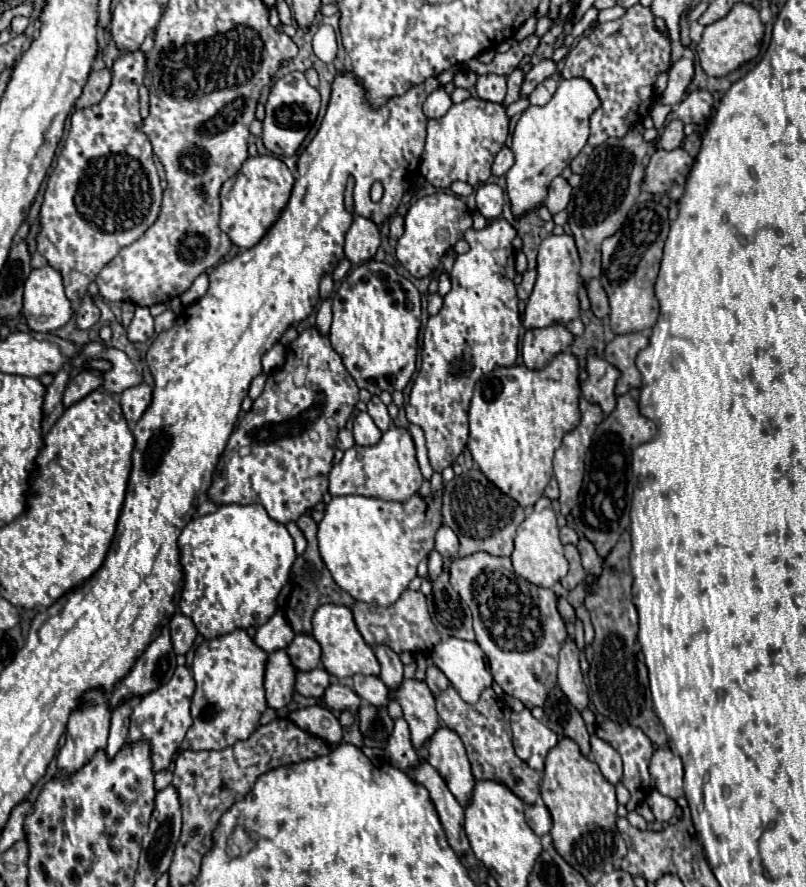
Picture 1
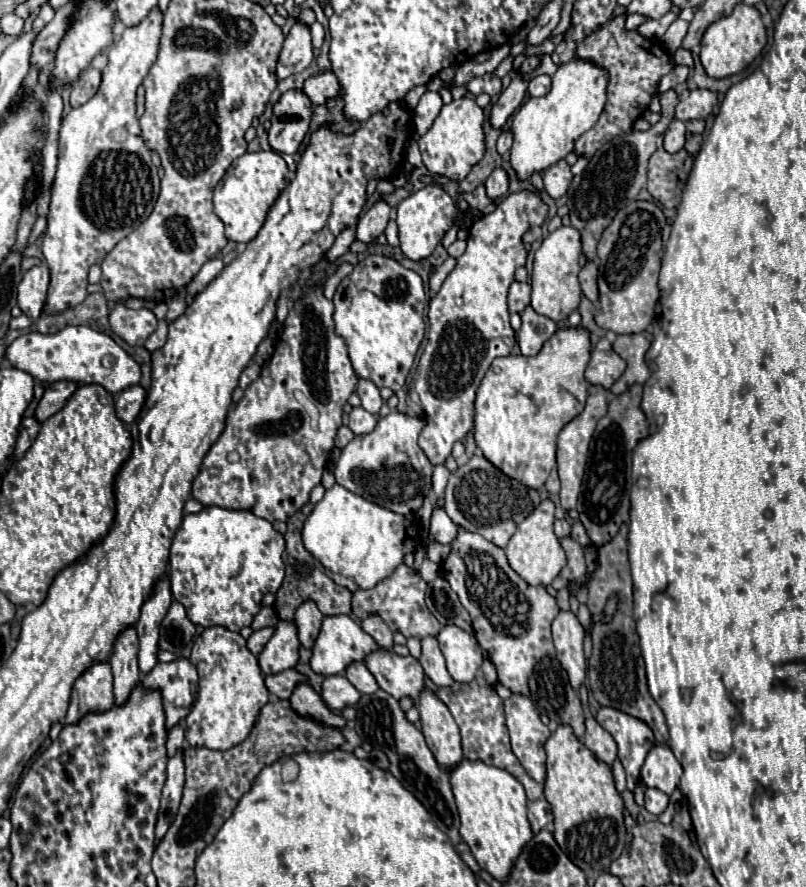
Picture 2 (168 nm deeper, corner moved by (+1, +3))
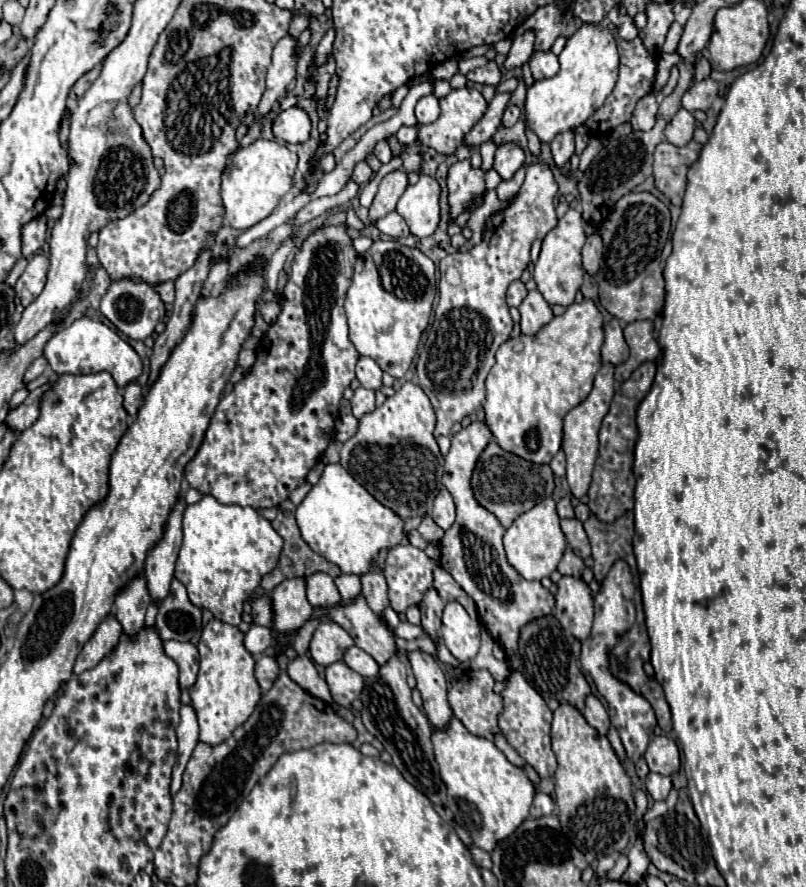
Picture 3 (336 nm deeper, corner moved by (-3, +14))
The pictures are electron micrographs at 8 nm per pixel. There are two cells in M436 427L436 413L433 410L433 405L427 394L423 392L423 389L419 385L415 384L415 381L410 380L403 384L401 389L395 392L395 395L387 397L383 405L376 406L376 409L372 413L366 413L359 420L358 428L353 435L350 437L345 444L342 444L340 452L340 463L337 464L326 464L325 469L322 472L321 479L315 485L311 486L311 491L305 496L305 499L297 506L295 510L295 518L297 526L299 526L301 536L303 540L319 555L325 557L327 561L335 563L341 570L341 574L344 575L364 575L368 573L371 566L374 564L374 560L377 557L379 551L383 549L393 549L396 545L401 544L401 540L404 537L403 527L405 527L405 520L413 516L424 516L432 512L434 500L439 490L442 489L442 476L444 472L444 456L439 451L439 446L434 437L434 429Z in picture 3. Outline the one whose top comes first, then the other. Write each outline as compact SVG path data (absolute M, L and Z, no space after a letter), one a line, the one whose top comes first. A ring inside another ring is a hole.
M410 380L395 395L387 397L383 405L361 417L355 435L342 444L340 465L376 501L403 520L430 514L435 497L443 487L444 472L444 456L434 437L435 427L436 413L431 400Z
M340 463L325 465L319 482L311 486L311 491L297 506L295 518L301 536L303 536L303 540L307 545L313 551L325 557L327 561L335 563L341 570L341 574L344 575L360 576L368 573L379 551L393 549L396 545L401 544L401 540L404 537L403 527L405 527L405 520L403 520L403 517L376 501L375 497L366 491L362 485L359 485Z

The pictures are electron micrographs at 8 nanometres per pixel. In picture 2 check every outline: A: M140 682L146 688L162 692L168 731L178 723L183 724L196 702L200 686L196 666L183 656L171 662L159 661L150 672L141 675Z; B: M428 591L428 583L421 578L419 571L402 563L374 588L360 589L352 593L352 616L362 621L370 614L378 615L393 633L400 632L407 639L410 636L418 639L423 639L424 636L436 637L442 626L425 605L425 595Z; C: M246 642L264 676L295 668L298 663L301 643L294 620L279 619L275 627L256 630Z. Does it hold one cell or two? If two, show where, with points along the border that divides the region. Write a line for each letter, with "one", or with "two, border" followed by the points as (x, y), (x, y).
A: one
B: one
C: two, border (274, 627), (270, 637), (256, 657)

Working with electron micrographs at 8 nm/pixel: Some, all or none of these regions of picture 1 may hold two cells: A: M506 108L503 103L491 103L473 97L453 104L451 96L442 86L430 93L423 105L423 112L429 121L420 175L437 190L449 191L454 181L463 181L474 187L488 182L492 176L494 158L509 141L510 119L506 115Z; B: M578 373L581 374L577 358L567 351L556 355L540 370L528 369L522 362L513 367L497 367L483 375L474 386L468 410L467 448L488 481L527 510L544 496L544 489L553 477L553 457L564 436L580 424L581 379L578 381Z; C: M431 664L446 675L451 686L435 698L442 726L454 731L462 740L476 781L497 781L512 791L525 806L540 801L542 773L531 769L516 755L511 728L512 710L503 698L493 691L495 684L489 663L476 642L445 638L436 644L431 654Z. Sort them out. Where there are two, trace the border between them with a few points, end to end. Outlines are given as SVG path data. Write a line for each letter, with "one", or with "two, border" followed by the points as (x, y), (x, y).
A: two, border (453, 104), (443, 115), (429, 120)
B: one
C: two, border (450, 686), (466, 702), (470, 703), (475, 702), (485, 689), (488, 687), (492, 688)

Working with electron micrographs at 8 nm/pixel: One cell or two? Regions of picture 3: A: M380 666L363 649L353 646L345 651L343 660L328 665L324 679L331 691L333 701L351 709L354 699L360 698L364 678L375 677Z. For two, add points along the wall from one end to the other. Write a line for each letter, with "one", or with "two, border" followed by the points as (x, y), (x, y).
A: two, border (342, 661), (353, 669), (364, 677)

